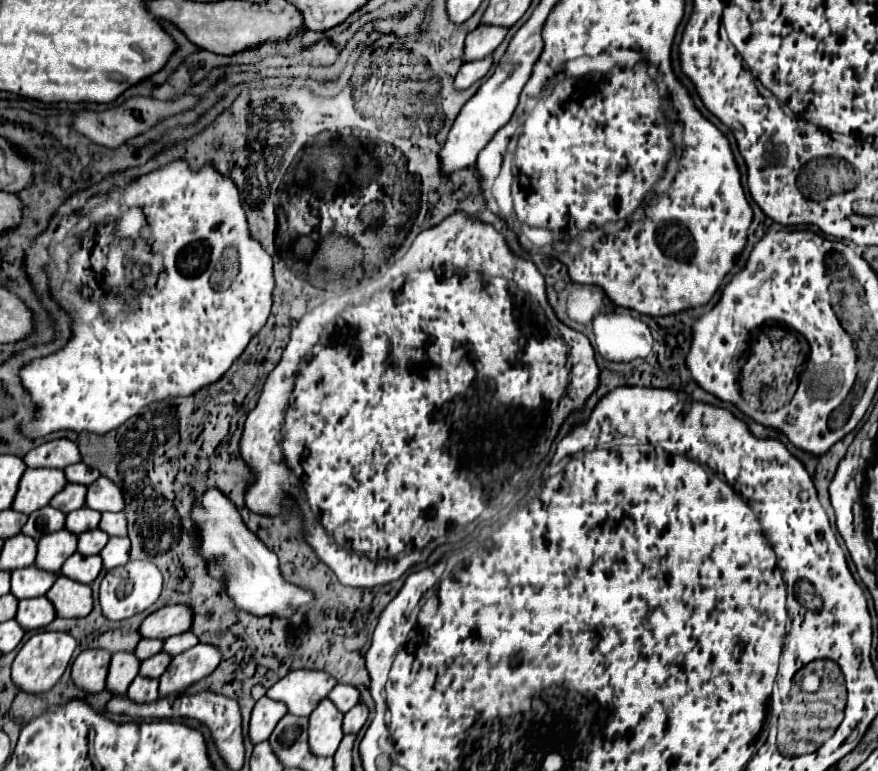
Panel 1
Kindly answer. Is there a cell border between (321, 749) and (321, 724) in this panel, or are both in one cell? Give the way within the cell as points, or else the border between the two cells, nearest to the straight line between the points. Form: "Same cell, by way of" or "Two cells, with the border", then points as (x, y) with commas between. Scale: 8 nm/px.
Same cell, by way of (322, 737)

